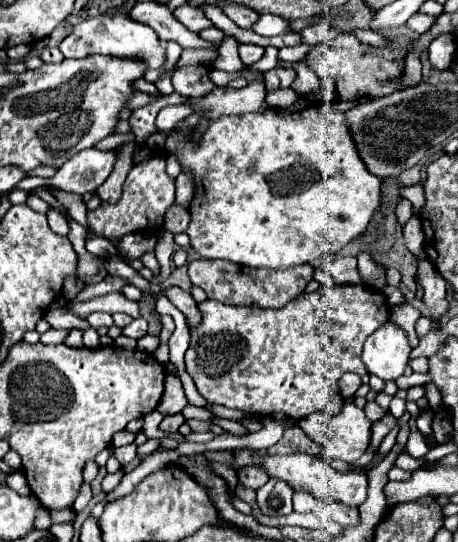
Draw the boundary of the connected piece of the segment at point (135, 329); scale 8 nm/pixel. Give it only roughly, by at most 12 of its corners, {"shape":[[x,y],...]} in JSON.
{"shape":[[139,317],[122,329],[138,340],[147,334],[148,322]]}

